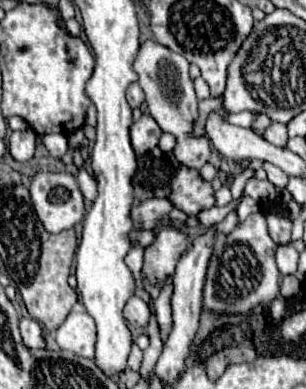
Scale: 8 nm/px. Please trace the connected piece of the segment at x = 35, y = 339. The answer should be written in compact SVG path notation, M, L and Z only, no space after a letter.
M20 319L20 331L24 345L30 349L46 349L42 325L36 319Z

